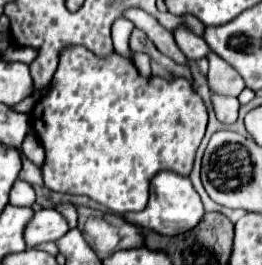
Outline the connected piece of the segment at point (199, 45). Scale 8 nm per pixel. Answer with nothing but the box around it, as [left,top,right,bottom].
[172,25,210,61]

